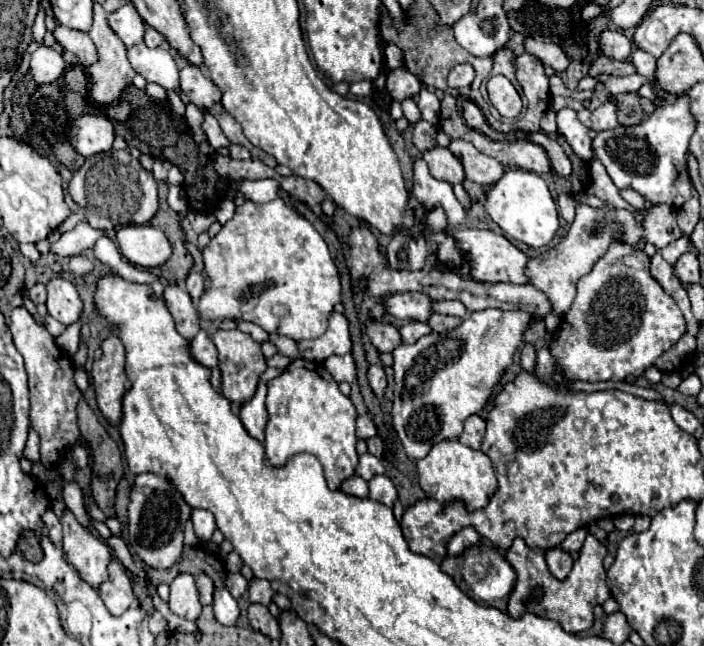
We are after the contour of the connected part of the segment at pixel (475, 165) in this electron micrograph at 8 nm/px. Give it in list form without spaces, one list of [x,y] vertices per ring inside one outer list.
[[[452,139],[450,145],[448,145],[448,149],[464,165],[466,177],[472,179],[472,181],[476,181],[476,183],[480,183],[480,185],[490,185],[504,171],[504,167],[496,159],[492,159],[492,157],[476,151],[476,147],[472,143],[468,143],[468,141]]]

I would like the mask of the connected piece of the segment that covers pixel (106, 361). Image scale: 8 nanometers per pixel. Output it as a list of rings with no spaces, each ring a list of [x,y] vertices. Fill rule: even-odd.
[[[112,335],[102,343],[102,359],[94,361],[90,377],[96,389],[96,401],[102,415],[110,425],[116,425],[122,417],[122,399],[130,389],[130,379],[124,371],[126,351],[122,341]]]

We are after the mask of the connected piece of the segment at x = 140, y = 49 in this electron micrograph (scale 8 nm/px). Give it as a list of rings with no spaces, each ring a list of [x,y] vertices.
[[[138,43],[128,49],[128,61],[134,71],[142,75],[148,83],[158,83],[164,89],[176,91],[178,85],[178,69],[172,55],[162,47],[146,47],[146,43]]]

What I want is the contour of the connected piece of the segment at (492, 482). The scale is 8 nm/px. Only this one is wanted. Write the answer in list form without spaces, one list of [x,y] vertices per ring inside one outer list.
[[[446,439],[436,443],[424,459],[416,461],[418,485],[422,491],[440,503],[462,501],[468,511],[482,509],[488,503],[488,497],[496,491],[496,475],[492,461],[486,453],[462,445],[458,439]]]

